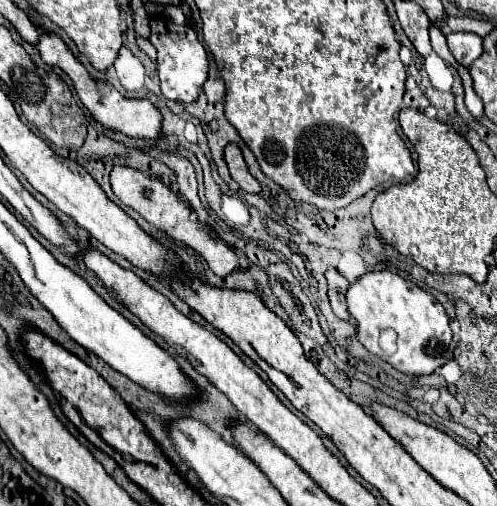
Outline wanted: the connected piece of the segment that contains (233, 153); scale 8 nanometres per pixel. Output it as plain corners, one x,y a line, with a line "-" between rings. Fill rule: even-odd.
228,143
228,147
224,149
224,159
228,163
228,169
230,169
230,175
232,179
248,193
260,193
260,183
250,175
248,167
246,167
246,161
242,157
242,151
238,149
238,145
232,145

